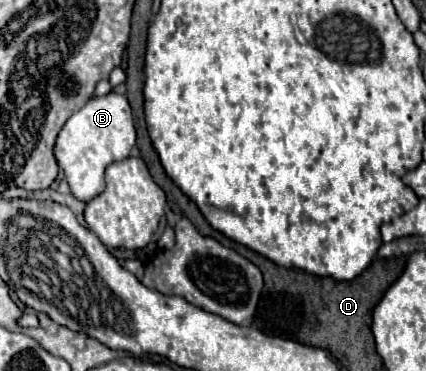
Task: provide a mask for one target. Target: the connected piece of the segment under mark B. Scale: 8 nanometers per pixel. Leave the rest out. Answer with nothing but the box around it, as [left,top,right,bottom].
[55,92,135,202]

